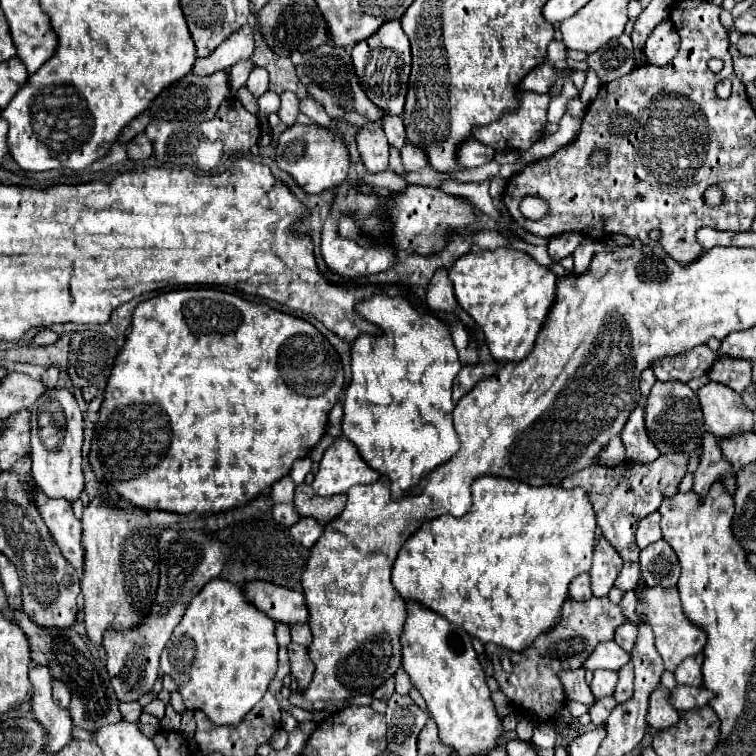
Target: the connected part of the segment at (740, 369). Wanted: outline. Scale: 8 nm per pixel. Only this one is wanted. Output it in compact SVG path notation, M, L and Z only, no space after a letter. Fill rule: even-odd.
M718 356L708 376L710 380L726 384L740 394L752 382L752 364L748 360L736 360L732 356Z

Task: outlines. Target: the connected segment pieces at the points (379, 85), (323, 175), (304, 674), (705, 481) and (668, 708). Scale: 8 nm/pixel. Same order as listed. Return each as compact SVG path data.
M392 20L380 28L380 32L374 32L368 36L368 40L362 40L352 50L354 70L358 74L360 86L368 94L368 98L380 106L386 114L400 116L404 112L404 100L408 92L408 76L410 76L410 42L404 34L400 20Z
M294 124L292 128L286 128L280 134L278 148L276 148L276 162L280 170L292 174L294 180L308 194L318 194L322 190L340 186L348 178L350 152L342 136L338 136L332 128L322 128L318 124L310 124L310 126Z
M290 642L288 656L290 656L290 664L292 664L292 676L298 680L298 688L304 690L314 674L314 664L308 658L308 650L296 642Z
M706 434L702 440L702 456L700 466L694 472L694 486L692 492L700 496L700 502L704 500L708 488L718 480L720 474L730 474L732 466L722 458L720 446L712 434Z
M656 686L650 696L650 708L648 708L646 722L650 726L654 726L656 730L664 730L668 726L674 726L680 720L680 714L670 704L668 694L670 694L670 690L666 690L664 686Z

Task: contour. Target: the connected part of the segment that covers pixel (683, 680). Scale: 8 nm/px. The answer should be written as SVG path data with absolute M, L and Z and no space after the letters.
M702 654L686 658L674 670L676 682L678 684L688 684L688 686L702 686L702 672L700 672L700 668L702 668Z

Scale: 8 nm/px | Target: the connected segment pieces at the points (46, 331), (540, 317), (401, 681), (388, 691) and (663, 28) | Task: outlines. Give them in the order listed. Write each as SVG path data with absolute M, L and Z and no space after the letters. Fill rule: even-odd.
M42 328L34 336L34 344L54 344L58 340L58 334L52 332L50 328Z
M514 248L472 250L450 268L450 280L458 304L484 332L496 360L520 362L534 348L534 340L556 298L556 274L540 266L530 254Z
M400 668L398 672L396 672L396 692L400 692L400 694L408 694L410 690L412 690L412 682L410 682L410 678L408 678L408 674Z
M390 678L388 682L384 682L384 684L382 684L382 686L380 686L380 688L374 692L374 698L388 702L392 694L394 694L394 678Z
M664 20L648 36L646 46L644 46L644 54L648 58L648 64L664 66L676 56L678 48L680 48L678 32L672 28L670 20Z

